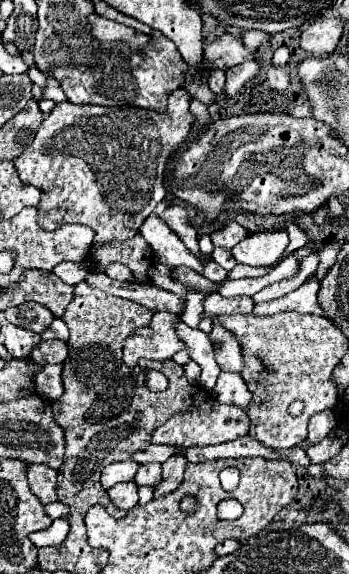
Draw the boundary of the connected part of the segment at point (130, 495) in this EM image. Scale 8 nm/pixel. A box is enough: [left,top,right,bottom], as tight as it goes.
[108,482,138,510]

